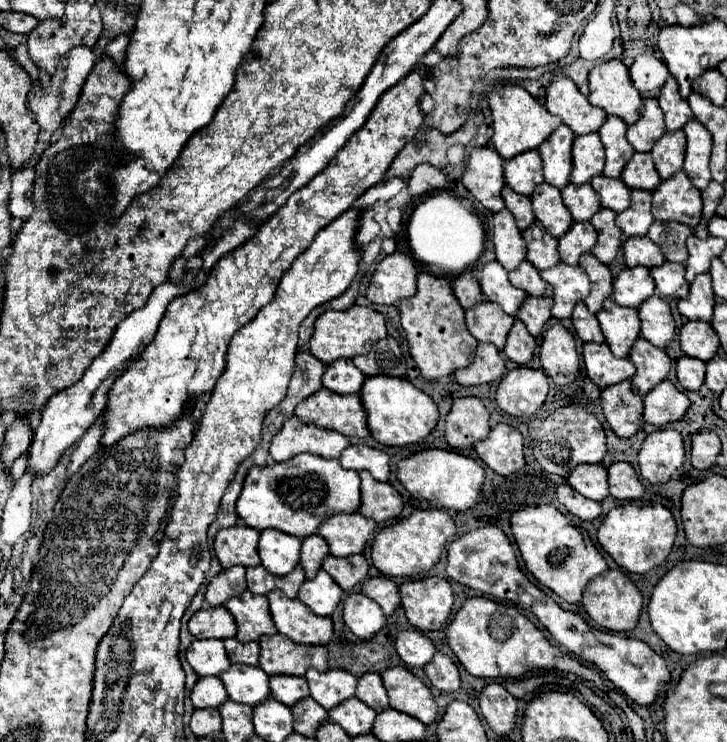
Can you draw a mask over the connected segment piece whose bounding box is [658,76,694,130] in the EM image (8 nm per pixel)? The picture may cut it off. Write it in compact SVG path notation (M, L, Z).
M668 76L666 84L662 86L660 96L658 96L658 104L664 112L664 124L668 130L682 130L684 124L694 118L688 102L680 96L678 84L672 76Z

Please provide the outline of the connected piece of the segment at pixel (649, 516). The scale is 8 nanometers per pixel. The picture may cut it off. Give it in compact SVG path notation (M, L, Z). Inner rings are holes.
M628 502L618 506L606 514L598 528L598 544L614 558L614 562L634 574L644 574L656 566L660 566L672 550L676 538L676 522L672 512L662 504L640 506Z

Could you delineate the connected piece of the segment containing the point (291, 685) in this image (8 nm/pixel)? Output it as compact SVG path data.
M270 676L270 692L272 698L286 706L292 706L298 700L310 696L306 680L298 676Z

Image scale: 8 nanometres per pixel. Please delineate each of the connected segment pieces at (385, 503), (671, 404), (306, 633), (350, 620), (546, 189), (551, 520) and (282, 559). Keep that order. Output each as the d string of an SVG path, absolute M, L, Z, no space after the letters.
M360 472L360 508L358 512L376 522L400 516L402 496L388 482L378 482L370 472Z
M662 380L644 396L644 420L652 426L666 426L680 420L690 406L690 400L670 382Z
M272 590L268 596L270 614L280 634L296 644L328 644L332 638L332 620L312 614L298 598L286 598L284 592Z
M352 592L344 600L344 610L342 610L344 624L358 636L358 638L372 638L376 632L382 630L386 618L382 610L378 608L376 602L372 602L366 594L362 592Z
M542 182L536 186L536 192L532 192L532 208L536 218L544 224L546 232L554 238L564 236L572 224L572 216L568 208L562 202L560 190Z
M550 504L520 508L510 516L510 526L528 572L566 602L578 604L584 586L606 570L606 560L596 550L590 536L572 526L572 522Z
M274 528L260 532L258 554L262 566L276 576L284 576L292 572L292 568L298 564L300 544L302 544L300 538L288 536L284 532L276 532Z

